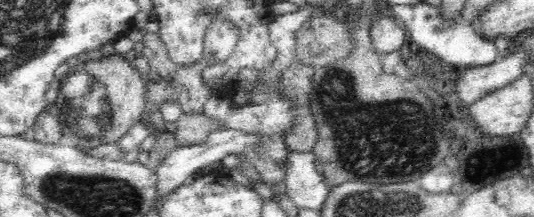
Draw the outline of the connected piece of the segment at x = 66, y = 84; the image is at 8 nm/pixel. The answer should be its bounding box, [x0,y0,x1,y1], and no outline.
[34,52,146,147]

